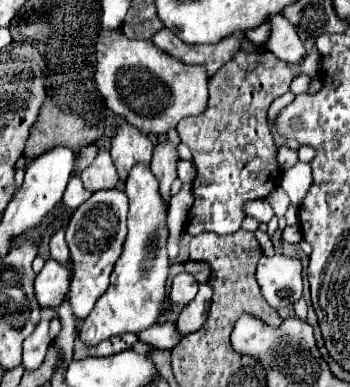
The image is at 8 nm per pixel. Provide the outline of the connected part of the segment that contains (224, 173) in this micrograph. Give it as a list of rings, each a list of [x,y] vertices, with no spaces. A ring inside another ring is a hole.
[[[241,50],[211,76],[207,110],[177,124],[179,138],[191,148],[197,170],[193,182],[195,202],[181,234],[233,234],[241,228],[245,218],[245,202],[267,198],[277,188],[281,168],[277,164],[277,146],[267,124],[267,110],[275,98],[289,90],[293,78],[295,74],[289,64],[277,60],[269,50]]]

